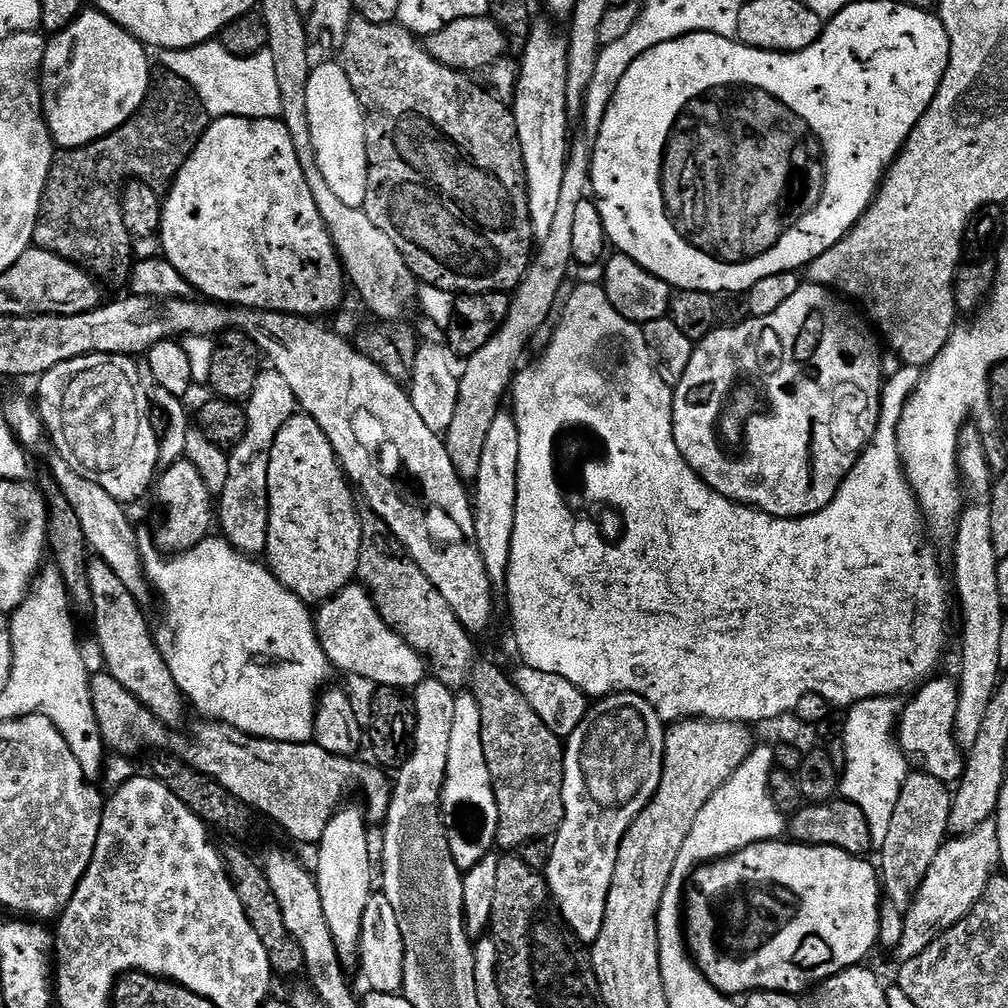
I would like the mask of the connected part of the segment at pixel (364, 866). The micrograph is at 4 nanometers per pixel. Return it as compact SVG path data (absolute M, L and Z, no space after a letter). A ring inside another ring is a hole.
M341 807L330 818L324 833L320 838L316 852L316 868L314 875L316 885L322 894L322 910L326 918L326 926L330 926L330 934L334 938L334 946L340 955L340 962L345 966L355 965L358 960L358 949L360 946L360 923L362 914L366 908L368 897L373 895L372 888L372 864L374 868L374 852L368 849L368 828L366 816L363 811L356 808Z

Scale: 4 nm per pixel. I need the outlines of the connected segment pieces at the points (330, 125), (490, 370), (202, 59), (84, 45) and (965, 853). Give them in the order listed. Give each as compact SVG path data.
M343 63L319 64L312 69L306 86L306 114L310 120L310 138L322 170L322 178L334 190L334 195L346 206L363 208L368 189L368 155L364 111L360 109L354 86L346 78Z
M583 138L571 141L565 166L562 195L558 197L558 210L554 222L551 223L550 234L546 234L546 238L538 241L538 247L530 260L524 281L511 297L512 305L508 317L490 338L490 342L482 346L482 350L478 350L463 361L464 372L462 368L459 373L458 408L454 410L454 420L448 427L446 443L450 462L454 464L454 470L460 475L461 480L465 482L475 481L478 466L482 462L482 446L486 443L486 430L490 430L490 422L494 422L496 413L501 409L500 399L503 396L505 399L506 393L511 389L518 365L521 363L519 360L523 358L524 351L529 351L532 335L550 316L558 286L569 279L568 267L573 267L574 264L571 235L574 214L578 202L586 199L592 187L592 147L589 141Z
M219 42L199 44L193 48L182 50L163 49L159 53L159 67L165 72L178 74L196 92L196 97L208 111L209 117L245 116L248 120L275 120L282 110L282 94L278 94L278 82L274 75L274 58L268 51L259 52L253 56L235 56L230 54Z
M95 10L81 12L69 28L55 33L47 41L40 77L40 90L44 93L44 121L52 131L53 141L61 149L84 148L121 128L137 112L146 98L153 77L153 73L148 72L147 54L145 45L135 40L125 28Z
M989 819L964 835L945 839L938 858L930 866L912 905L904 913L902 940L894 949L897 961L903 962L922 954L946 930L950 930L982 898L986 886L1000 868L998 834L995 819Z

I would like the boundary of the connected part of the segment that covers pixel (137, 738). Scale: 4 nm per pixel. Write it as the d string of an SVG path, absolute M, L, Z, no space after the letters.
M100 670L97 676L95 673L91 677L90 685L100 736L113 753L132 758L135 757L135 752L144 752L147 748L167 749L164 748L168 744L169 729L166 725L149 708L142 706L114 677L108 675L107 671Z

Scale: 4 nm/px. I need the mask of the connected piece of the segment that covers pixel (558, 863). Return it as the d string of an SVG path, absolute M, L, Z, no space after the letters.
M614 692L597 699L588 709L582 723L566 738L564 749L564 821L560 823L551 841L550 862L546 879L548 891L564 918L564 923L585 946L596 943L602 934L602 922L606 918L606 902L614 878L614 866L618 862L618 850L628 827L642 814L642 810L654 798L664 773L665 721L646 698L633 692Z

